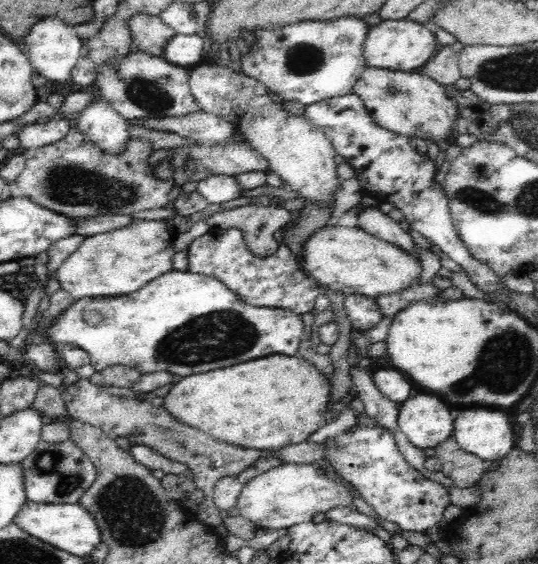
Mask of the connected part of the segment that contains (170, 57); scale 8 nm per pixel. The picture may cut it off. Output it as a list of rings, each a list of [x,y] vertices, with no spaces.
[[[173,34],[163,46],[162,57],[175,66],[195,67],[206,61],[203,56],[203,39],[197,34]]]

